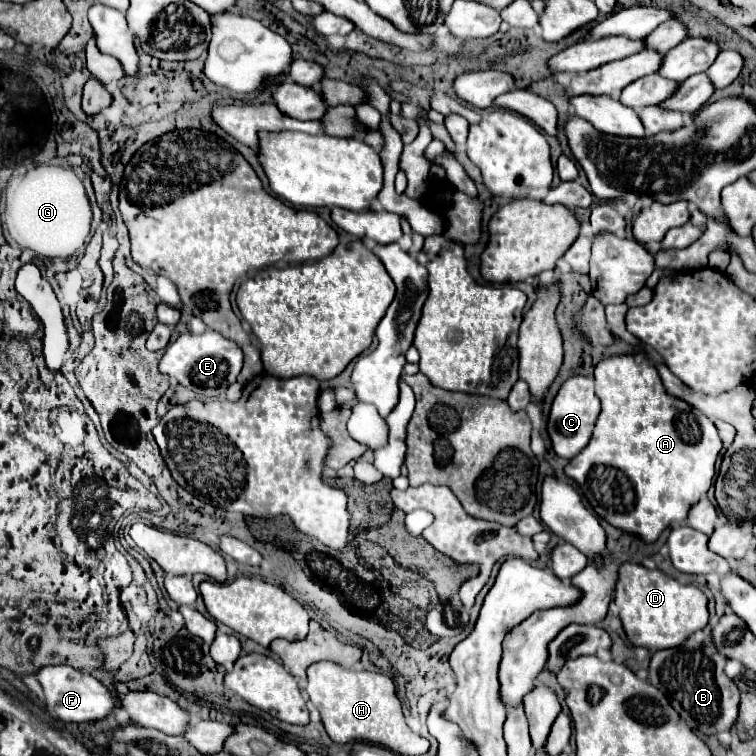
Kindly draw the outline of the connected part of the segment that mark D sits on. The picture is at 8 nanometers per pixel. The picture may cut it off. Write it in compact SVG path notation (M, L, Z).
M636 563L620 565L614 601L620 607L620 619L628 641L650 651L678 647L684 639L688 639L694 631L706 627L708 623L708 601L696 585L682 585L660 569L650 571Z

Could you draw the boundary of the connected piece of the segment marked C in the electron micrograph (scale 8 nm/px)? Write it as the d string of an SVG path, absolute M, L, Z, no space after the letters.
M574 375L566 379L552 403L552 411L548 419L548 433L554 451L564 459L572 459L574 455L578 455L578 451L590 441L598 413L600 413L600 399L594 393L594 377Z

